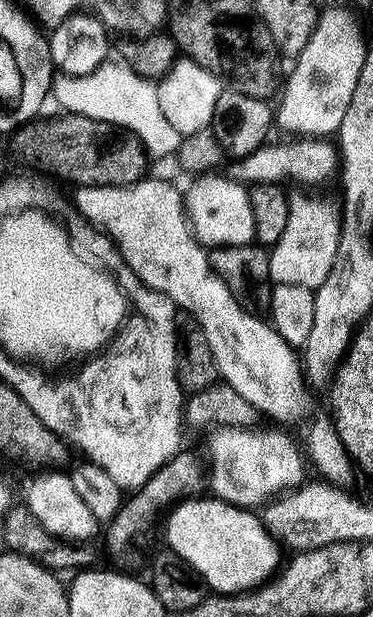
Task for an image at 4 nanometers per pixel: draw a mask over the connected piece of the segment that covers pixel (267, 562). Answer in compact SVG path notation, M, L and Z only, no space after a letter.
M199 495L194 499L184 499L166 514L167 526L163 533L172 554L184 565L190 567L201 578L202 584L216 594L245 593L258 589L264 582L275 577L280 568L280 544L268 532L258 516L250 508L239 508L228 502L216 500L211 495Z

